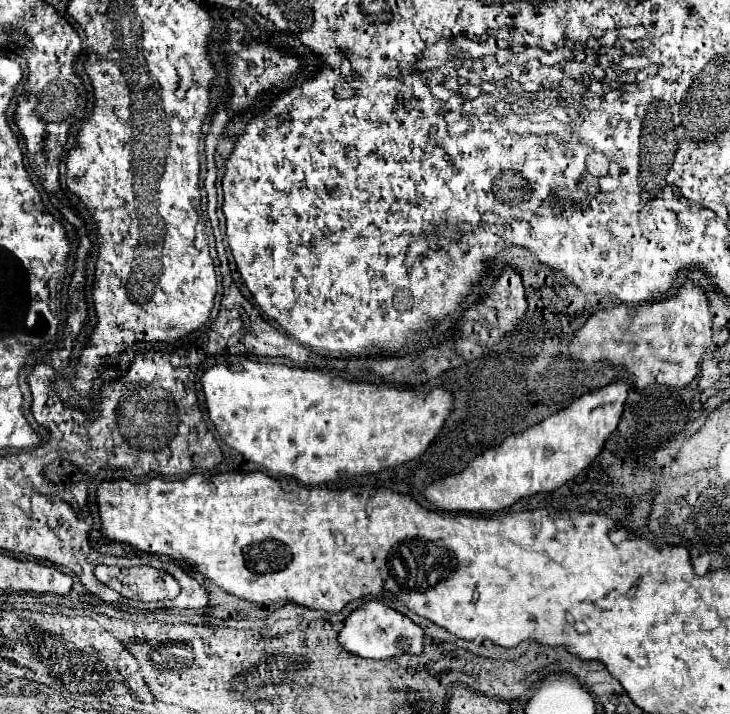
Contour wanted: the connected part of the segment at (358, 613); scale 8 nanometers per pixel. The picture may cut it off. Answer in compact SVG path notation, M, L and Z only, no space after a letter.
M369 601L355 611L349 613L349 617L343 621L343 629L337 637L339 645L359 657L367 659L389 659L397 655L419 655L423 651L423 631L419 625L415 625L409 617L403 613L383 605L381 601Z

